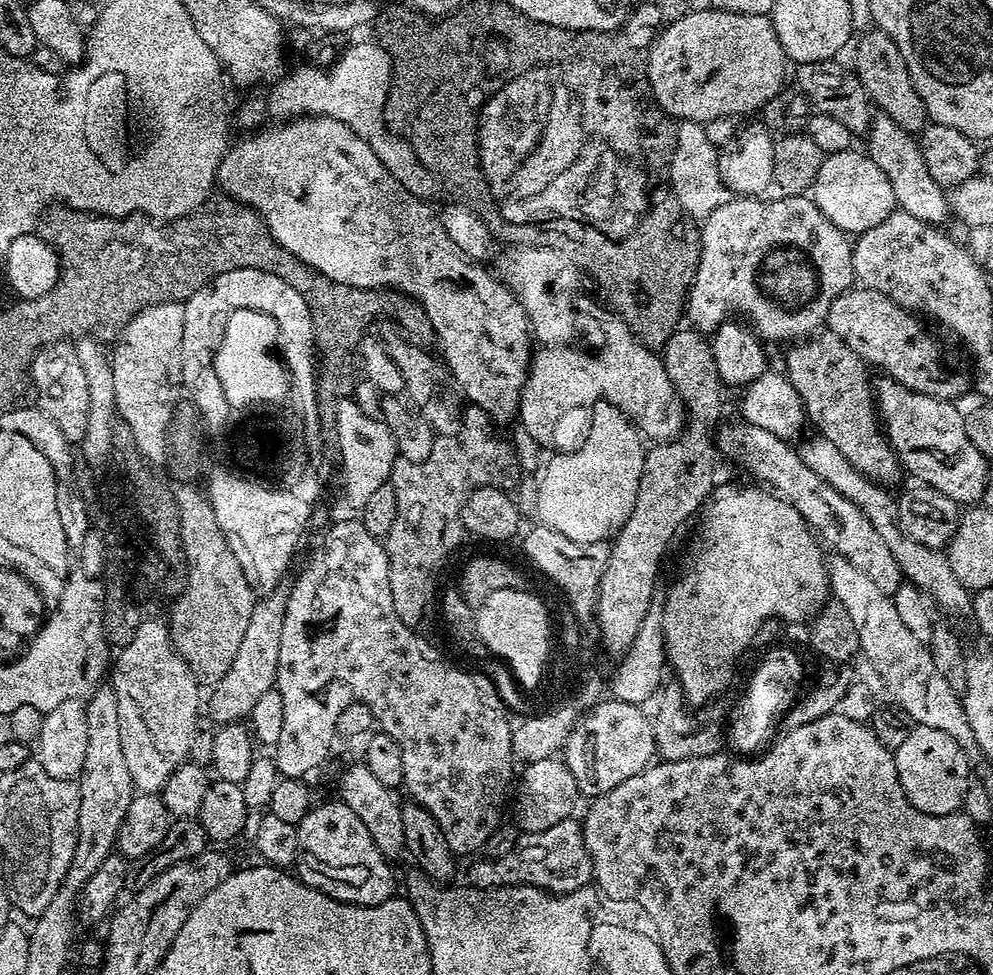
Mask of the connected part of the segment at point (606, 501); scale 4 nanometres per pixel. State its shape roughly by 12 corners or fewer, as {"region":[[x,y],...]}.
{"region":[[603,398],[549,458],[539,523],[599,544],[634,506],[646,448]]}

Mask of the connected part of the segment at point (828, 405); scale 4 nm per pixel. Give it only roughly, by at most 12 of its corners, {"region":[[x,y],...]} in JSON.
{"region":[[827,330],[791,345],[788,380],[866,479],[902,476],[869,365]]}

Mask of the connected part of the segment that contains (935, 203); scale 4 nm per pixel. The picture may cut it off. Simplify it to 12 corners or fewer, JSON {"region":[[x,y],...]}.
{"region":[[873,115],[866,155],[886,174],[899,211],[927,224],[950,216],[919,139]]}

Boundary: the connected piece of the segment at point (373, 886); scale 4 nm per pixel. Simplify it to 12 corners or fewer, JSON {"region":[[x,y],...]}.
{"region":[[343,800],[296,825],[295,875],[343,904],[393,899],[398,876]]}

